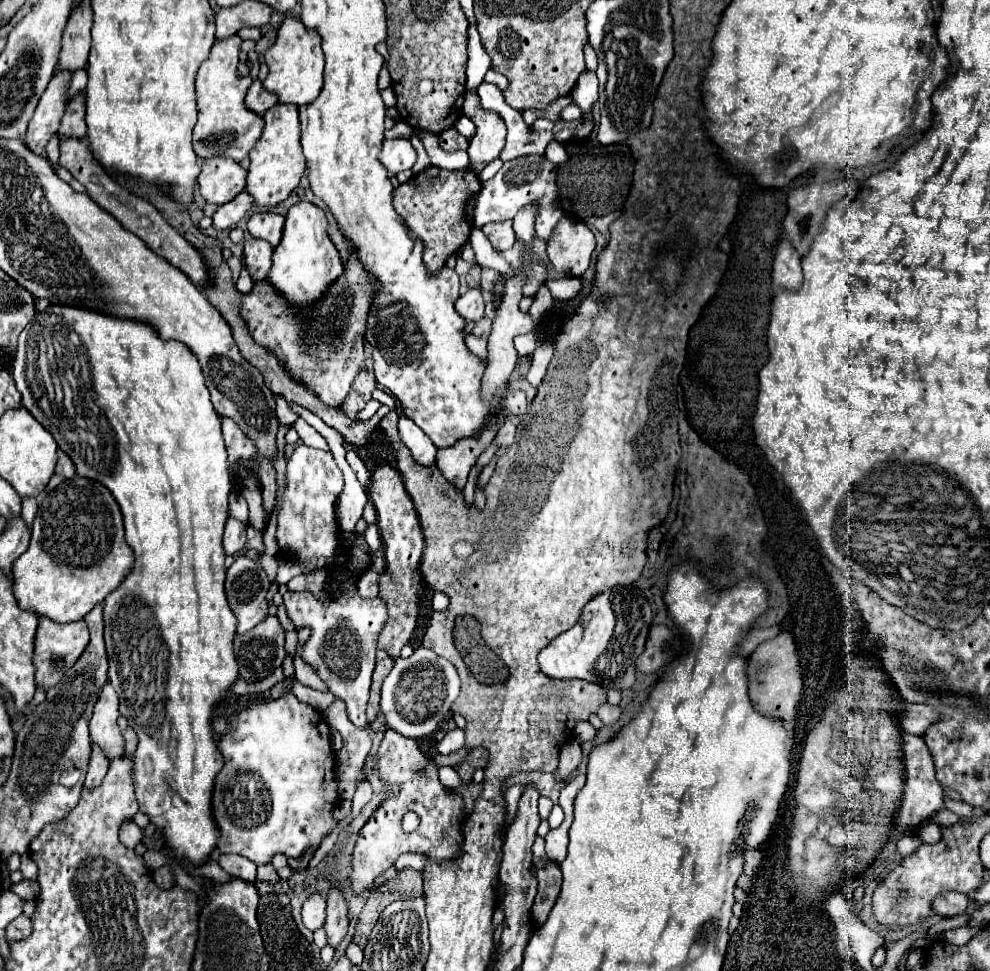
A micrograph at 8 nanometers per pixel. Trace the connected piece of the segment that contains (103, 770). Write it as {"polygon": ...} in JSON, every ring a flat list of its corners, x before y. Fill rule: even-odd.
{"polygon":[[93,745,93,753,91,753,91,761,89,761,89,771,87,771,87,779,85,779,85,789,99,787,103,777,107,775,107,769,109,769,107,757,103,755,103,751,97,745]]}

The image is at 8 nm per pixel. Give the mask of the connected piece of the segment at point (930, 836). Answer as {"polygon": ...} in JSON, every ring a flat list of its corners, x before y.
{"polygon":[[929,819,927,823,923,823,923,827,917,827,917,837,919,837,923,843,935,843,937,837,939,837,937,823,935,823,933,819]]}

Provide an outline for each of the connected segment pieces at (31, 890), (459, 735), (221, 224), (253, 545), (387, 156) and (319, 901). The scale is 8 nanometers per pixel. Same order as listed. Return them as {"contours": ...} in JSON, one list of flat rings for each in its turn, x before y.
{"contours":[[[23,879,21,883,13,885,11,889,25,901,37,901,37,897,39,897,39,883,37,881,25,881]],[[453,729,443,737,443,741,437,743,437,751,441,755,449,755,449,753,461,749,463,745,465,745,465,733,461,729]],[[241,191,235,199,221,205,213,215,215,229,233,229,249,211,253,209,253,197,247,191]],[[249,527,247,529,247,543,245,543,245,549,253,549,253,551,261,551,263,549,263,533]],[[387,139,383,141,381,151,381,163,391,175,397,175,399,171,413,169,417,159,417,153,409,139]],[[311,895,305,903,303,903,303,923,309,931,315,931,319,927,323,927,325,921,325,897,323,895]]]}

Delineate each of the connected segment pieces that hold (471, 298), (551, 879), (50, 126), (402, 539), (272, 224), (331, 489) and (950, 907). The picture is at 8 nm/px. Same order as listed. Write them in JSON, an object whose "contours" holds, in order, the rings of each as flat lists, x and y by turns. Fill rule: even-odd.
{"contours":[[[469,289,465,295,461,295,455,303,457,313,465,321,479,321,485,317,485,303,479,289]],[[547,861,543,869,533,867,533,875,537,877,539,887,537,887,535,903,531,907,531,923,535,929,539,929,547,921,547,915,549,915,549,911,555,905,555,899,559,895,561,869,555,861]],[[57,71,49,81,49,87,45,89,39,101,25,135,25,143,29,149,43,153,51,133,59,129,61,117,65,115,65,107,67,107,71,77,73,77,73,71]],[[381,465,375,469,369,485,369,497,377,512,377,525,385,545,385,573,379,579,379,595,387,603,389,619,379,633,379,649,387,651,393,659,399,657,401,647,407,645,415,629,415,569,421,563,425,543,413,503,403,487,395,467],[403,509,407,509,403,515]],[[263,211,263,213,253,213,251,219,247,221,247,229,253,237,269,241,273,247,279,245,281,233,283,233,283,221,285,217,273,211]],[[297,445,287,463,287,491,277,517,277,543,285,555,309,563,309,571,321,567,339,567,347,561,347,549,341,545,335,519,335,501,343,489,343,475,331,451]],[[945,893,945,895,939,895,935,901,933,901,933,909,937,915,941,917,953,917,953,915,961,915,969,909,971,905,971,899,963,893]]]}

